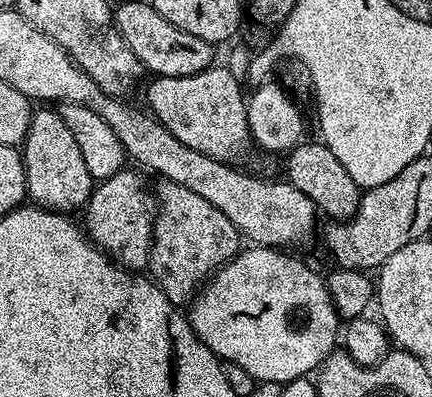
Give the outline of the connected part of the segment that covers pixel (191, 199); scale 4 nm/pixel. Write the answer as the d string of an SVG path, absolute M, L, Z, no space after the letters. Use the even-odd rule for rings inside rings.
M168 181L155 187L157 220L153 222L153 244L148 274L158 283L163 293L177 308L193 302L193 296L205 286L207 280L225 263L236 257L243 247L241 232L199 193L183 189L183 185Z

